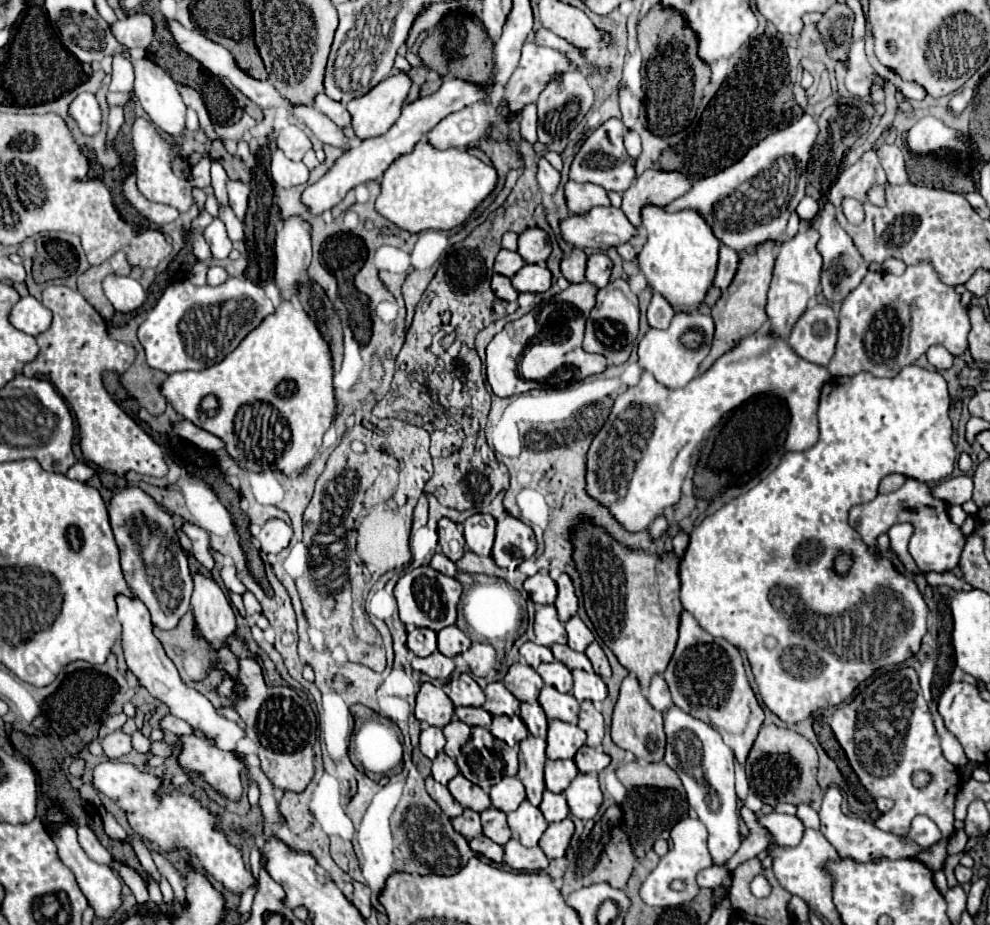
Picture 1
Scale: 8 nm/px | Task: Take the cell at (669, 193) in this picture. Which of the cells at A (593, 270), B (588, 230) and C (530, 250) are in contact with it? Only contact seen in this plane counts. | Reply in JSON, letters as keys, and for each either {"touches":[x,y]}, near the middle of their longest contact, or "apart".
{"A":"apart","B":{"touches":[628,219]},"C":"apart"}

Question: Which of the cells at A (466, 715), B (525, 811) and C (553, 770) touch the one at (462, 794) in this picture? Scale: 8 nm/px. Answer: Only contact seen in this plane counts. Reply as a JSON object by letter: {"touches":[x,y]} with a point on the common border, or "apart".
{"A":"apart","B":"apart","C":"apart"}

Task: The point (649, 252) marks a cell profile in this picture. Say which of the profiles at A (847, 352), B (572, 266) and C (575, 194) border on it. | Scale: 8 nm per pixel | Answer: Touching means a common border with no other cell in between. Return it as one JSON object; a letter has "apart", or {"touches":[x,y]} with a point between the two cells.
{"A":"apart","B":"apart","C":"apart"}

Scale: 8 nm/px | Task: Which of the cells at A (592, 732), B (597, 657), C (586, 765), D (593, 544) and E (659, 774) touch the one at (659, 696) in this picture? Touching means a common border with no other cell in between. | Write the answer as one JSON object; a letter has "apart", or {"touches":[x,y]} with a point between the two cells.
{"A":"apart","B":"apart","C":"apart","D":{"touches":[651,680]},"E":"apart"}

